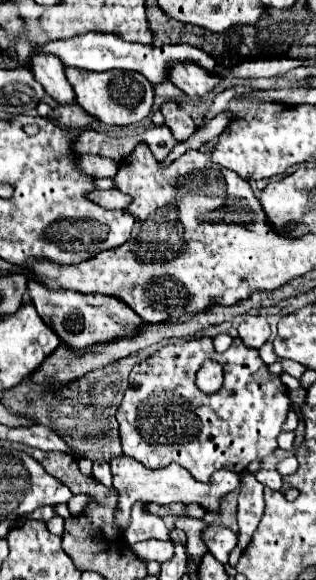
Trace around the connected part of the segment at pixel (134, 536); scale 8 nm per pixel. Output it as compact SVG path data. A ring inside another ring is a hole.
M135 503L131 511L131 525L125 531L125 539L129 545L143 541L143 539L163 539L171 541L169 529L165 527L163 519L157 515L151 515L143 509L143 503Z

